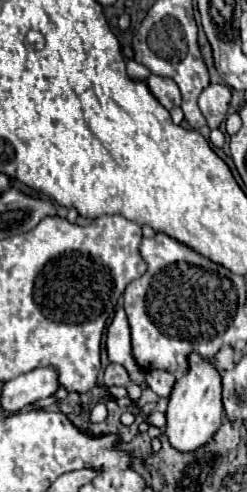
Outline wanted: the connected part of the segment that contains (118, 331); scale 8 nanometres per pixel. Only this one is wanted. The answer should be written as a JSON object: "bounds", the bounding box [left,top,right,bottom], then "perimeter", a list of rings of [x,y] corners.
{"bounds":[107,308,145,384],"perimeter":[[[117,308],[115,318],[107,328],[107,354],[111,362],[125,366],[135,384],[141,384],[145,380],[145,372],[139,368],[131,350],[131,330],[123,308]]]}

